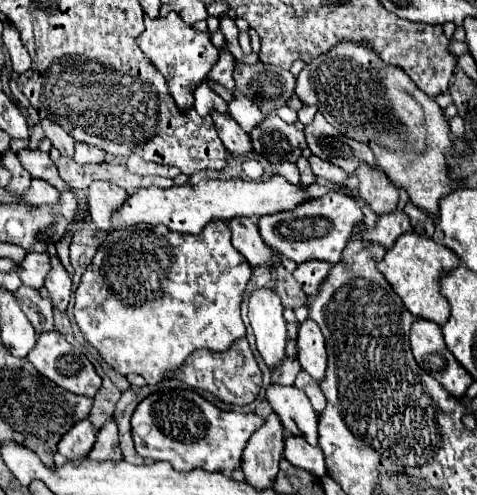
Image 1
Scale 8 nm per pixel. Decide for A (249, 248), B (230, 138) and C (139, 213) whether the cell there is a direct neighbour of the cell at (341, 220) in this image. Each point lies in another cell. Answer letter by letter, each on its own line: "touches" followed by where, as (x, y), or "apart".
A: touches (262, 237)
B: apart
C: touches (283, 210)

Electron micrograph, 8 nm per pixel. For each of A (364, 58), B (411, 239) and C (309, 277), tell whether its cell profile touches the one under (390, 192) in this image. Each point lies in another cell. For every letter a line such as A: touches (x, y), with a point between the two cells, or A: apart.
A: touches (387, 176)
B: apart
C: apart

